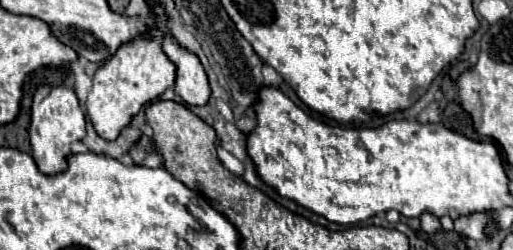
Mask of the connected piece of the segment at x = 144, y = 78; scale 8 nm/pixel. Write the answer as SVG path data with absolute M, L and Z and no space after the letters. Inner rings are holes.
M155 20L151 36L151 42L139 38L123 44L111 60L97 68L93 76L93 88L87 96L85 110L95 132L105 140L117 140L121 130L131 124L133 116L137 116L143 106L157 100L175 82L175 66L161 50L163 26L159 24L159 20Z

